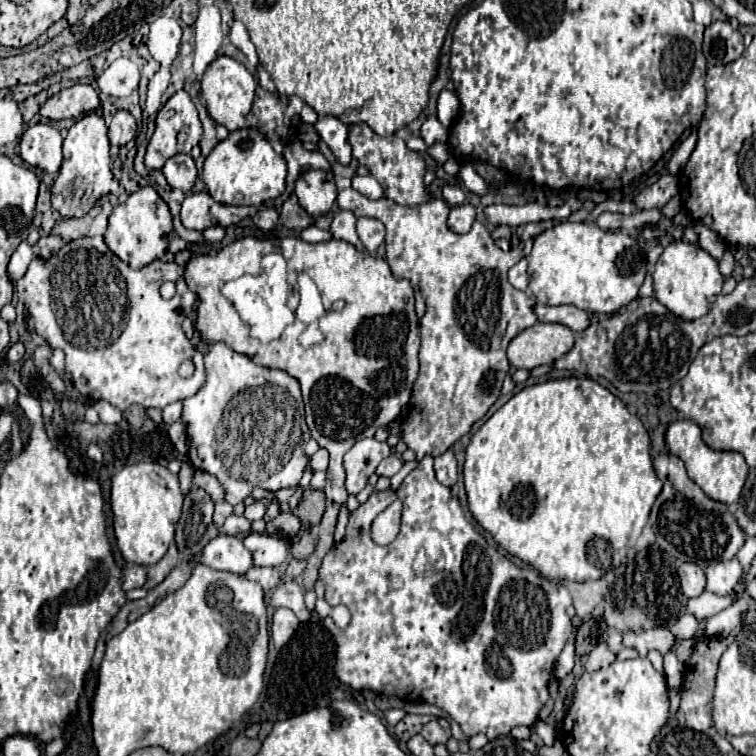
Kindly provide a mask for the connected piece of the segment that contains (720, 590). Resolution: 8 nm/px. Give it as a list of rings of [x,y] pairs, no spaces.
[[[732,558],[732,560],[726,560],[726,562],[718,562],[714,566],[708,566],[706,568],[706,578],[708,578],[706,590],[714,592],[718,596],[730,594],[734,584],[740,580],[740,576],[742,576],[742,566],[740,566],[738,558]]]

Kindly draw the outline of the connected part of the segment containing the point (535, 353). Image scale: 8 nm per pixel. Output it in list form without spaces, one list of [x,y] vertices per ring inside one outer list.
[[[536,322],[520,332],[508,346],[508,360],[516,368],[532,370],[542,364],[552,364],[574,346],[574,332],[562,324]]]

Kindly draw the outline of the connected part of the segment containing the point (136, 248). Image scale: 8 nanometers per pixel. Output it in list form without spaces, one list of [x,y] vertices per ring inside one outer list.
[[[144,186],[144,188],[136,190],[134,194],[128,196],[126,202],[114,206],[114,210],[108,218],[106,234],[104,234],[108,248],[122,262],[130,264],[132,268],[142,268],[142,266],[150,264],[152,260],[162,258],[168,248],[168,242],[172,238],[174,238],[174,228],[172,228],[170,210],[152,186]]]

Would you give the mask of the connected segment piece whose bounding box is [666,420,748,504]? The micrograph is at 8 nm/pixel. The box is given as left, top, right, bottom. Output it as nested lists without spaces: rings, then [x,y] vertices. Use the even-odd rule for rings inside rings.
[[[676,420],[668,426],[666,432],[666,442],[668,442],[668,450],[676,456],[680,456],[680,460],[686,464],[686,472],[688,478],[694,480],[706,496],[720,500],[724,504],[734,504],[740,498],[744,480],[748,476],[748,466],[744,462],[744,456],[740,452],[716,452],[712,448],[708,448],[702,442],[702,432],[700,426],[694,424],[692,420]]]

